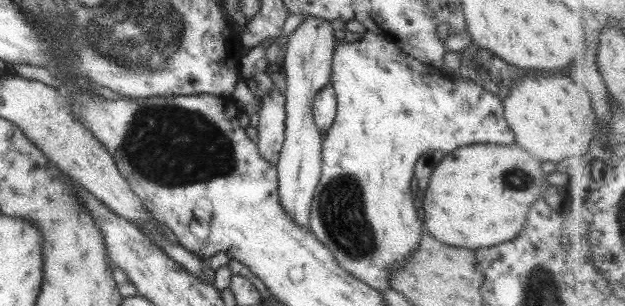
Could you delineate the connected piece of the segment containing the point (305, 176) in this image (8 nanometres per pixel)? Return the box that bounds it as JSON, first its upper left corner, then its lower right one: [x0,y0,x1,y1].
[277,17,335,230]

